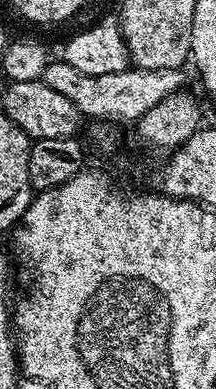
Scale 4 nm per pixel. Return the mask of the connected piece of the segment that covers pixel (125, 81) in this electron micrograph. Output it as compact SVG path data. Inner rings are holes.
M64 60L47 61L46 71L41 80L53 91L60 92L65 99L76 106L82 116L87 119L105 120L110 124L118 122L137 123L139 118L148 112L148 108L156 108L160 100L170 94L179 93L183 89L181 69L176 70L140 70L131 68L124 72L108 72L104 76L88 76L88 72L79 72Z

